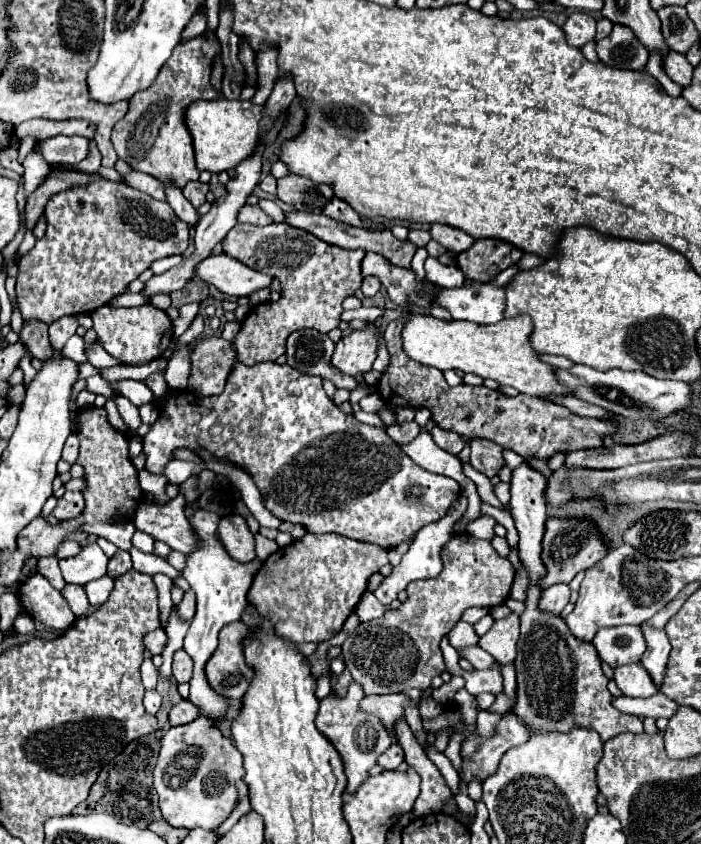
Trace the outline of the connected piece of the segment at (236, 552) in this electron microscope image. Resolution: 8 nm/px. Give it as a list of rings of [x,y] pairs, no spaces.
[[[239,514],[221,516],[219,538],[231,558],[239,562],[249,562],[255,558],[255,540],[253,532],[247,526],[247,520]]]

